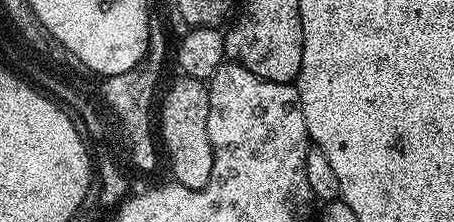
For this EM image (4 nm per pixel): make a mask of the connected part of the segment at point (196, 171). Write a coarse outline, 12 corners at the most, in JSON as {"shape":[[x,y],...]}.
{"shape":[[178,76],[159,101],[172,180],[207,187],[209,87]]}

